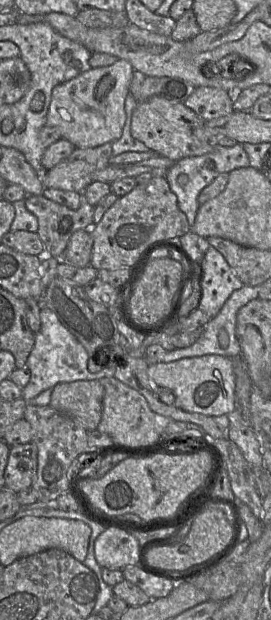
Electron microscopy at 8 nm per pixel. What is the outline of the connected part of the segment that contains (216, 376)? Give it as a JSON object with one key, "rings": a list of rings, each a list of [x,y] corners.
{"rings":[[[212,354],[150,364],[148,376],[157,387],[158,399],[167,405],[209,417],[235,410],[236,379],[233,360],[229,357]]]}

